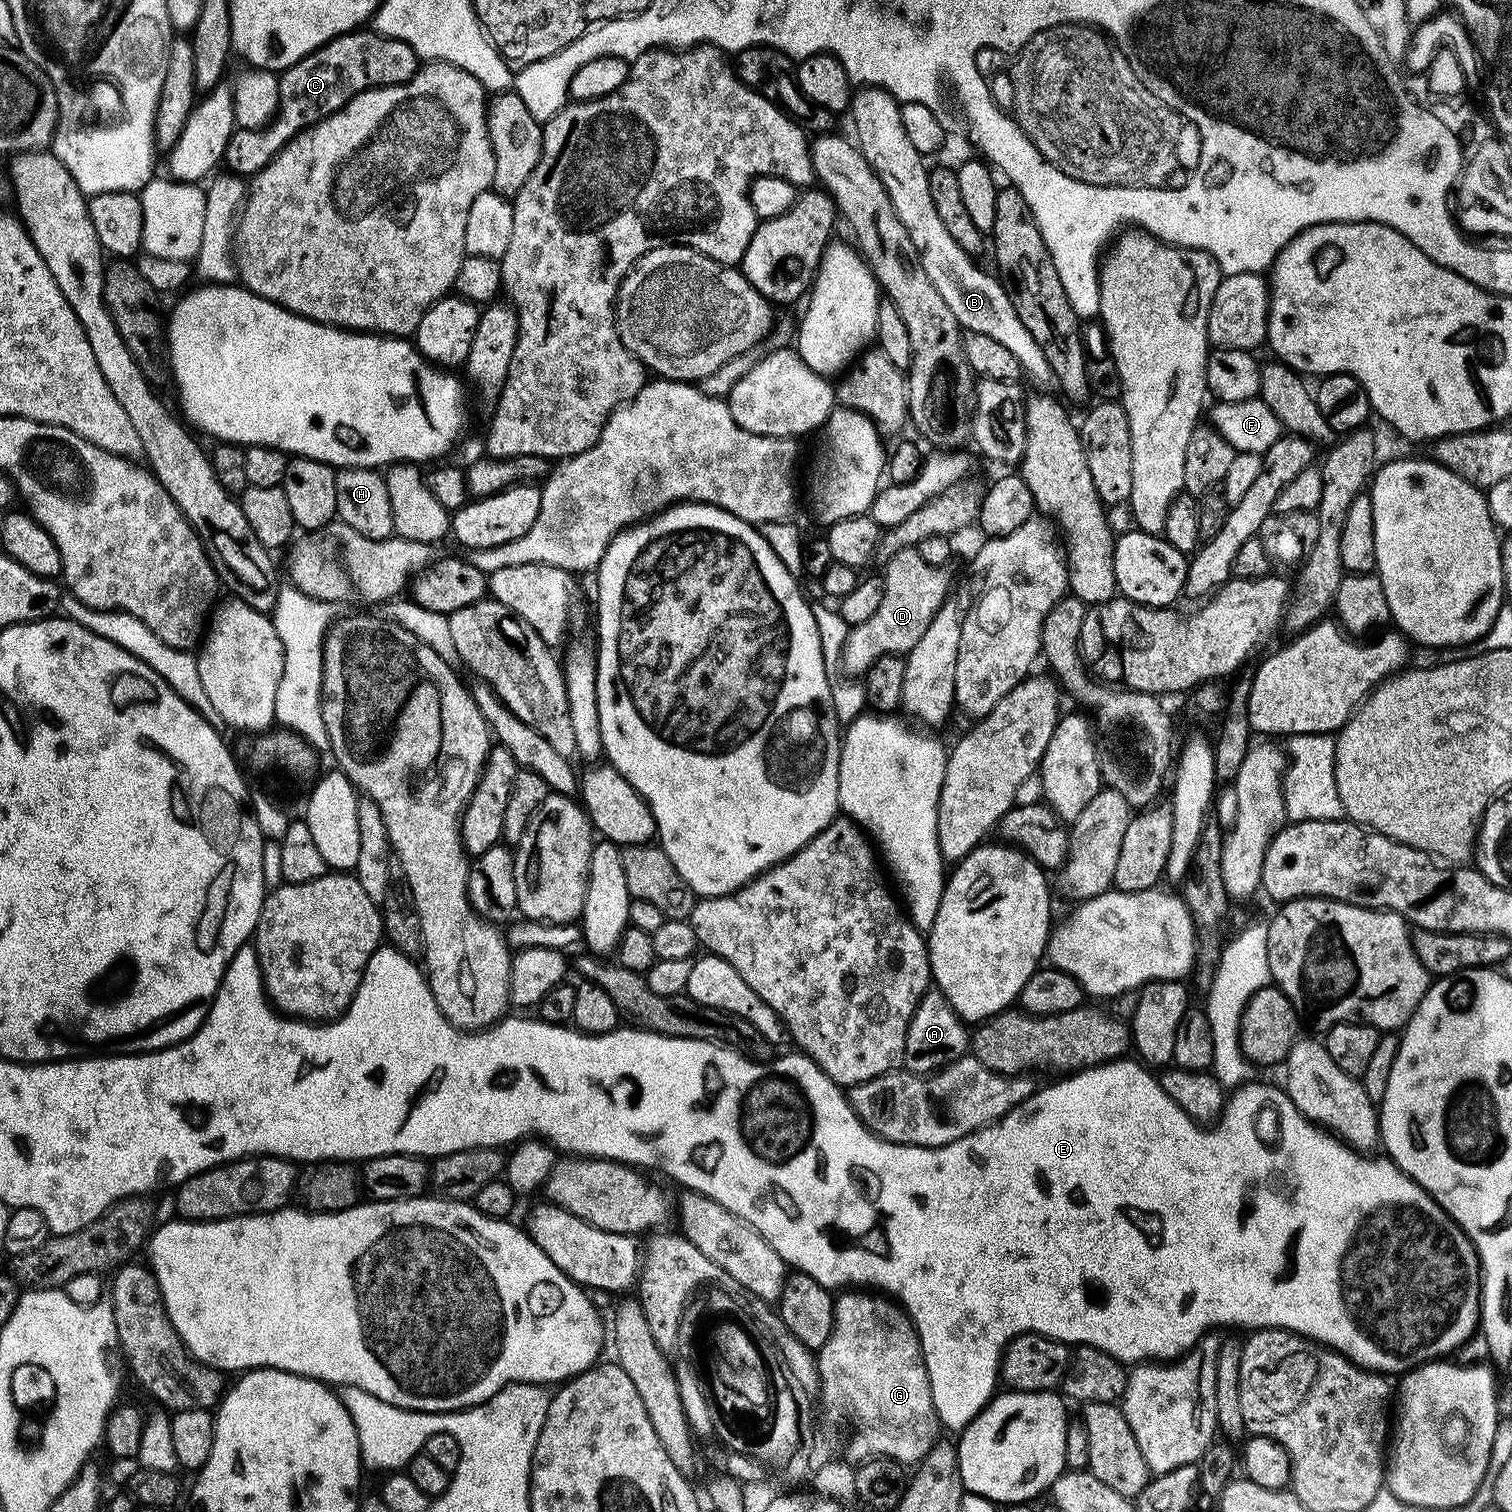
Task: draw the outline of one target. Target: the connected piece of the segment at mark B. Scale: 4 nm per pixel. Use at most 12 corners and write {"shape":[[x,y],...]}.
{"shape":[[881,88],[853,95],[856,144],[926,276],[970,334],[1046,392],[1052,367],[1003,283],[942,223],[929,167]]}

